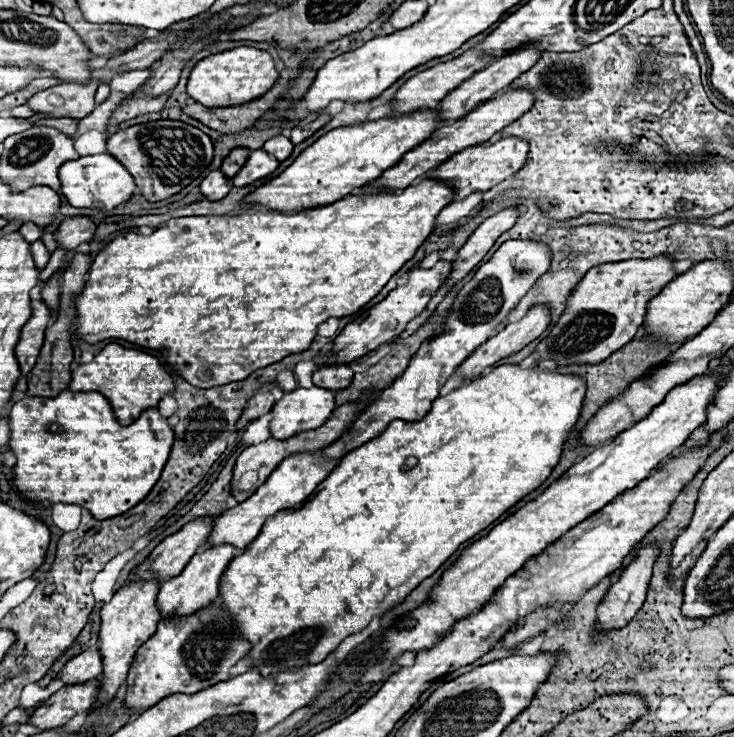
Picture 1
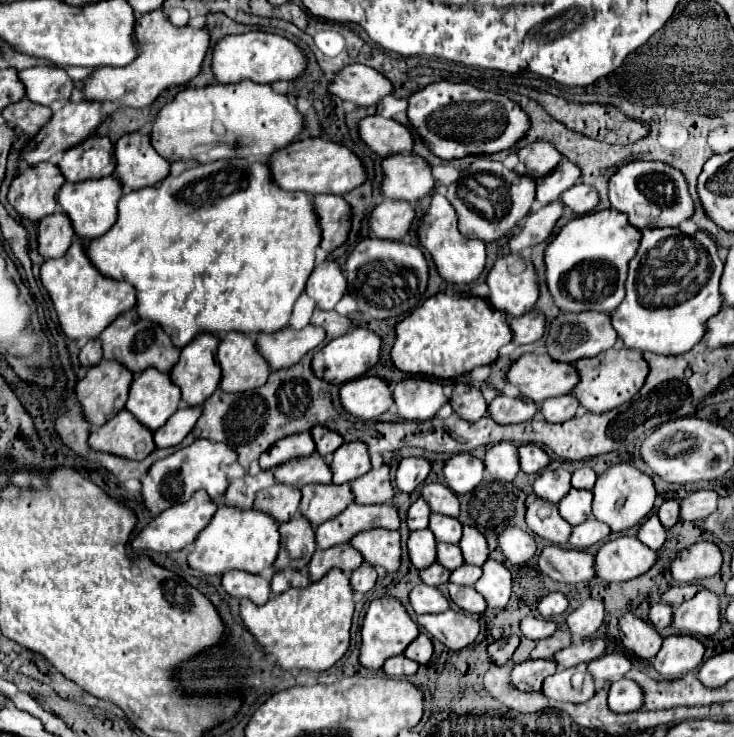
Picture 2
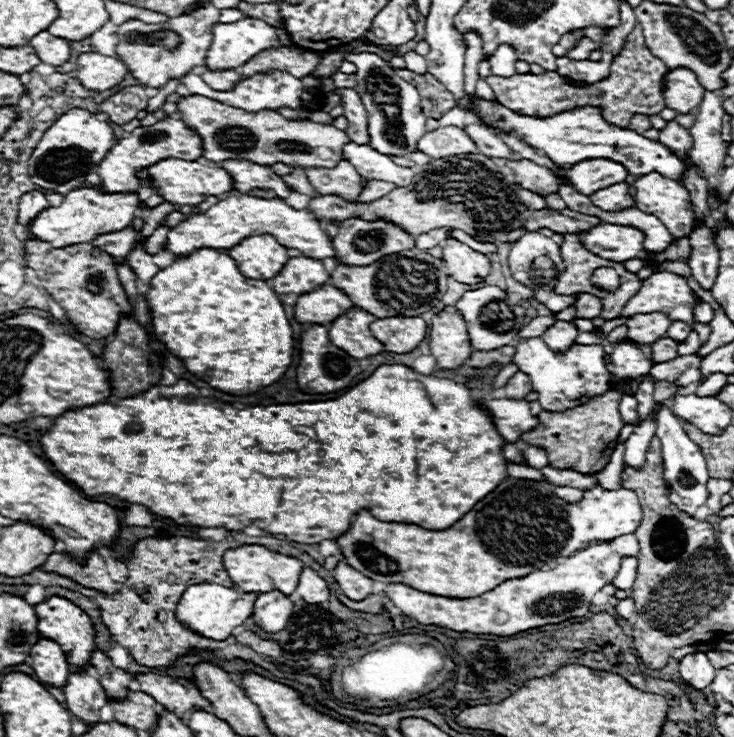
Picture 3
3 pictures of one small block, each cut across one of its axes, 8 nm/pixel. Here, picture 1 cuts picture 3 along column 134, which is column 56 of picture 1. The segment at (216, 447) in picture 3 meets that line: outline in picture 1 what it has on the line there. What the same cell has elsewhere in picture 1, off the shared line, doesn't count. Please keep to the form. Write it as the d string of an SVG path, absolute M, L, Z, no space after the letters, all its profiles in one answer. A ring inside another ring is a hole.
M70 384L66 390L60 392L56 398L24 398L20 402L16 402L10 410L10 450L14 452L16 456L16 466L14 466L14 486L18 488L18 492L22 496L26 496L28 500L32 502L42 502L42 500L48 500L50 504L76 504L80 508L86 508L90 510L90 514L96 518L96 520L108 520L108 516L120 516L124 512L128 512L128 508L134 508L140 500L144 500L144 496L148 496L148 492L154 488L156 480L160 478L160 472L168 460L168 454L170 454L170 448L172 448L172 428L168 426L166 418L160 416L158 408L150 408L150 410L144 410L144 414L140 414L138 420L134 420L130 426L120 426L114 412L112 412L112 406L110 402L98 394L98 392L72 392L70 390Z

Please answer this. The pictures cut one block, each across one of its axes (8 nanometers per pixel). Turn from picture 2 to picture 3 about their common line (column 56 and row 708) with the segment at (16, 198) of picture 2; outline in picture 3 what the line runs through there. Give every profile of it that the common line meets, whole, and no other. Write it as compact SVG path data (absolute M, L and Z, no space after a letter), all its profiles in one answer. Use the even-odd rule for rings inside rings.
M138 674L140 690L150 694L158 704L170 708L170 712L178 712L178 716L186 718L190 708L212 708L210 702L198 692L198 688L190 680L180 680L176 676L160 676L160 674Z

